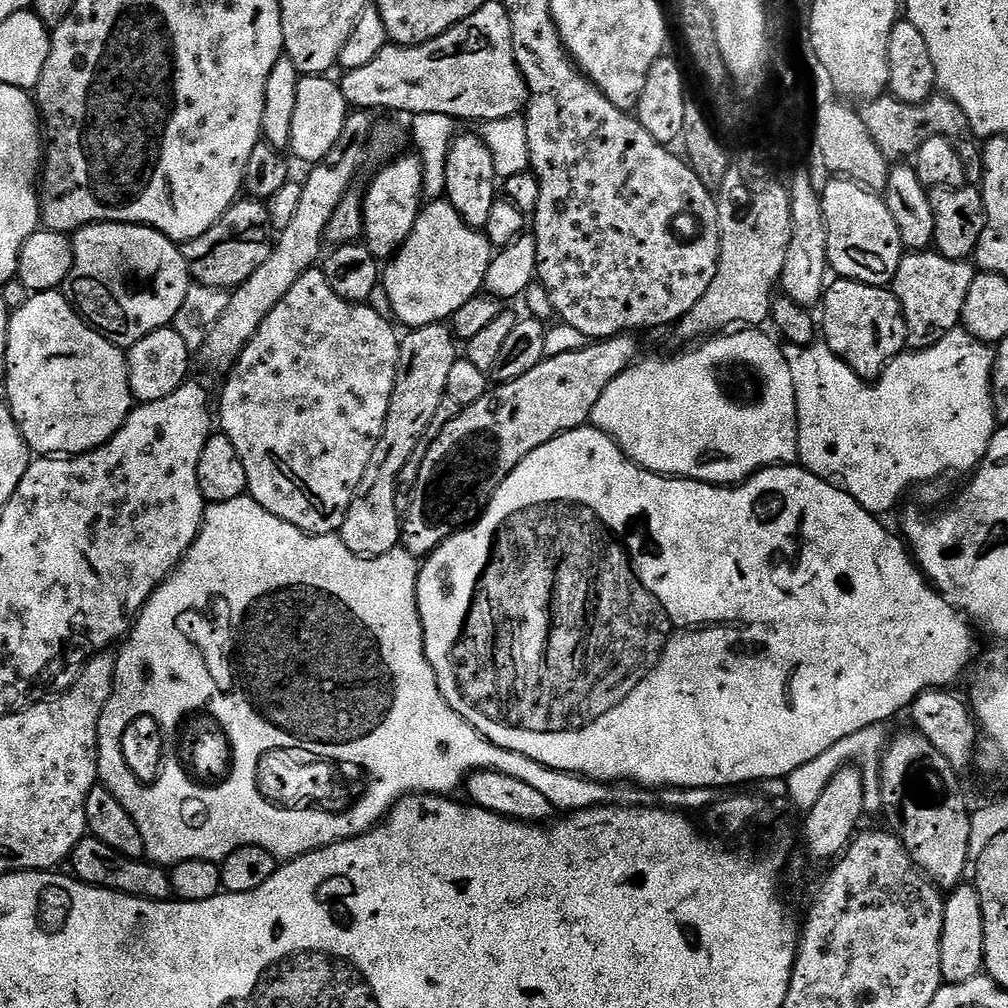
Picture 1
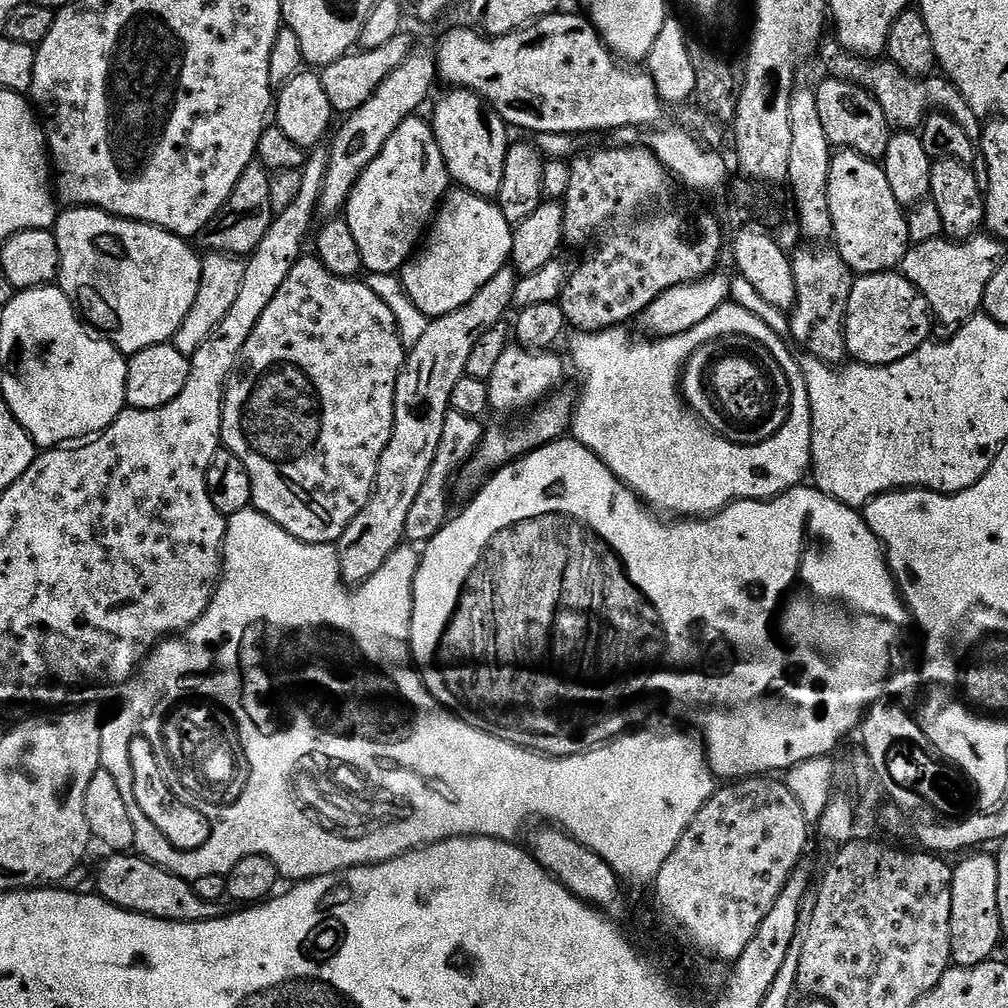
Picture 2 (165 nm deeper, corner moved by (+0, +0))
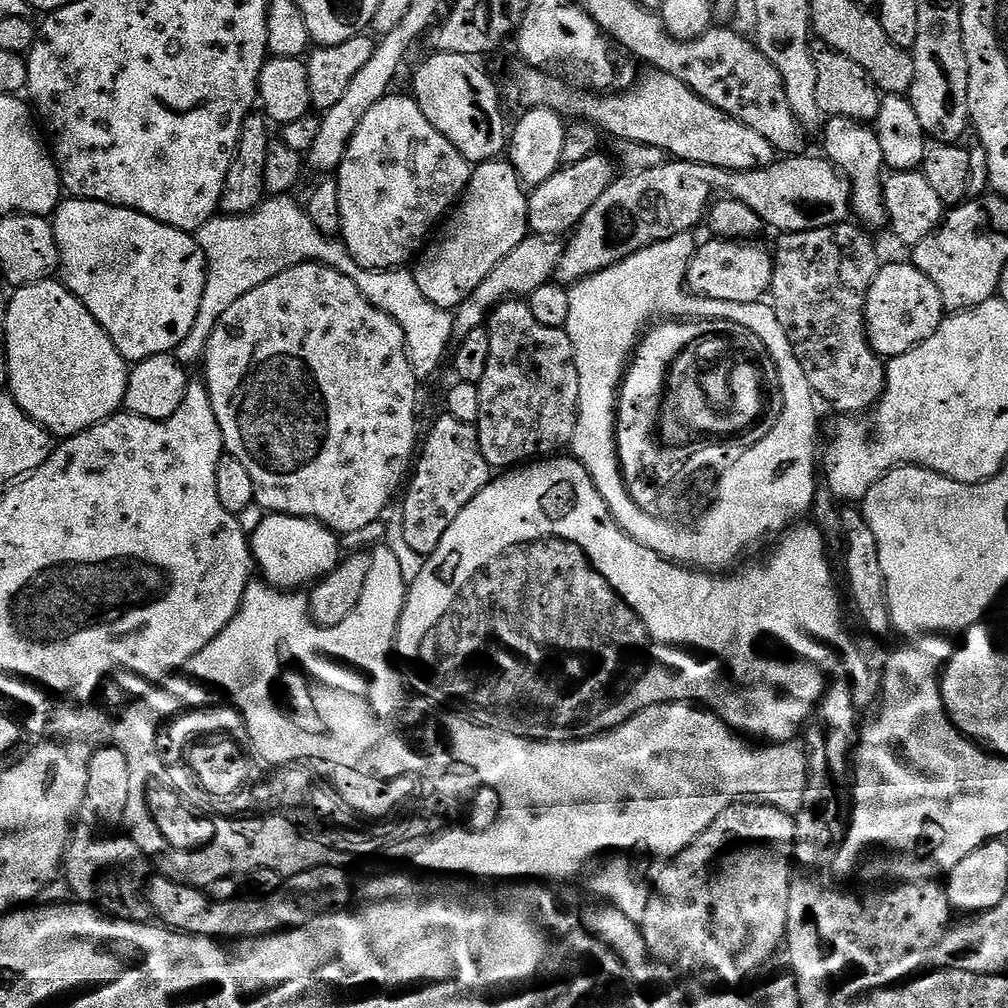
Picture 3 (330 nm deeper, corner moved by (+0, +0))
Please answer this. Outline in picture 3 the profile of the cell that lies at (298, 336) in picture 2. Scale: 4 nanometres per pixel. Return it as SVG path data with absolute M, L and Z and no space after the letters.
M299 264L293 268L287 268L285 272L278 274L274 278L270 278L266 282L262 282L262 286L250 290L250 294L242 294L242 298L238 298L238 302L234 302L234 306L230 306L230 310L226 310L226 314L222 314L218 326L214 326L214 334L210 334L210 342L206 342L206 346L204 347L202 363L204 363L204 376L202 376L202 380L208 386L210 402L214 406L214 418L218 418L218 426L222 430L224 451L227 455L238 458L238 462L242 462L242 466L246 466L246 471L249 472L250 478L254 481L256 503L260 505L265 513L316 520L319 524L324 524L337 534L343 534L343 532L360 532L363 528L370 527L387 510L388 503L392 500L392 495L396 491L398 491L397 493L401 491L402 485L405 483L406 477L413 467L414 457L418 452L418 436L416 440L416 387L418 387L418 381L412 369L412 361L408 358L408 350L404 346L404 331L402 330L402 326L398 326L398 322L394 322L394 318L390 318L390 314L386 314L382 310L375 308L364 297L362 290L358 290L358 286L354 286L354 282L350 282L350 278L346 278L346 274L342 274L333 268L328 268L325 264Z

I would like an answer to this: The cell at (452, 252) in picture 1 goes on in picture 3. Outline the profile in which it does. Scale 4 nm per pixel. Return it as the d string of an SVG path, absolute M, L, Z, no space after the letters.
M497 158L475 165L468 189L439 229L440 237L438 232L435 239L419 253L415 261L417 264L416 268L414 267L414 275L418 282L418 290L422 290L422 294L426 294L430 302L434 302L434 306L449 310L459 308L465 298L491 274L494 266L498 266L498 262L502 262L502 258L506 258L506 254L510 254L510 250L514 250L518 242L529 236L528 197L529 193L521 184L514 166L508 163L507 159Z

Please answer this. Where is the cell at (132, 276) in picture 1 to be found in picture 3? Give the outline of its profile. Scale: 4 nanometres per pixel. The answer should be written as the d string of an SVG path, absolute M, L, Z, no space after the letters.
M65 199L56 209L51 221L60 251L59 275L62 277L62 283L79 298L82 306L86 306L86 310L90 310L90 314L94 314L94 318L102 326L102 330L106 330L106 334L114 342L116 349L124 355L125 360L139 362L151 356L175 353L176 348L182 342L182 338L186 338L186 334L190 334L190 326L194 326L194 318L198 318L198 306L202 306L202 294L206 290L208 263L195 235L191 232L183 232L177 228L166 226L141 212L135 212L129 208L119 208L113 204L98 202L97 200Z

